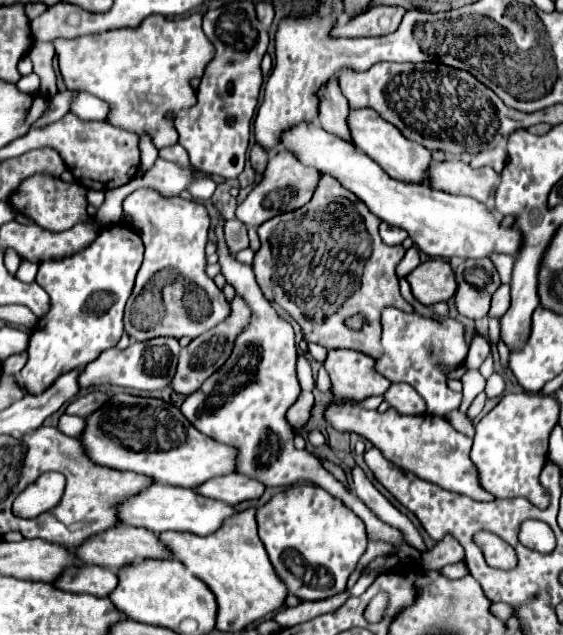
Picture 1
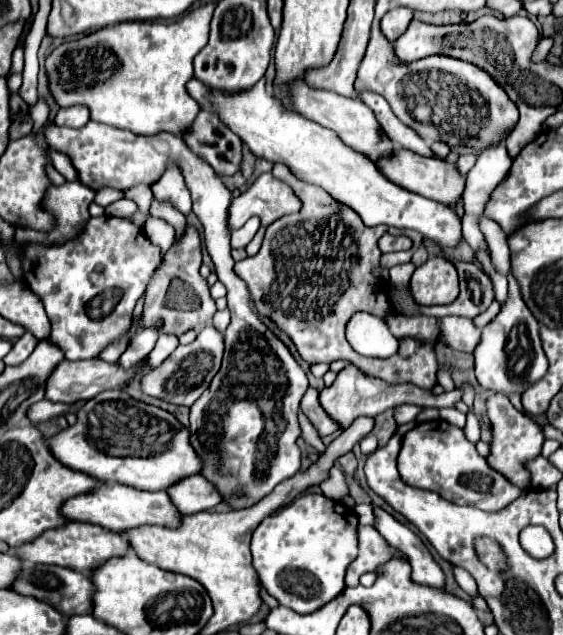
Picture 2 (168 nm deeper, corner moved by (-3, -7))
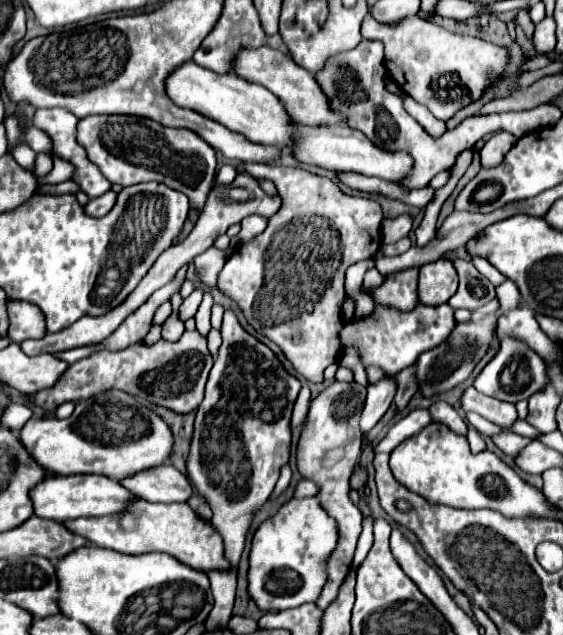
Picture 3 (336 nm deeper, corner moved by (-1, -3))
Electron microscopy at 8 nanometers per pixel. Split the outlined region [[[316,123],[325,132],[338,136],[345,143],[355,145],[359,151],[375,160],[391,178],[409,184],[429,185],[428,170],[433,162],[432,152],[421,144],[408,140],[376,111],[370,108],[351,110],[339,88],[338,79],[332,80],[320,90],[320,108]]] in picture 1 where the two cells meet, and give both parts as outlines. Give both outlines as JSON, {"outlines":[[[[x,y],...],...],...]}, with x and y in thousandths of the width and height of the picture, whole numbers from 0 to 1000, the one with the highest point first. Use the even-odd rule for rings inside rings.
{"outlines":[[[[600,124],[590,126],[588,131],[572,137],[563,197],[568,197],[577,208],[613,220],[613,225],[629,228],[618,195],[622,176],[618,159],[613,157],[602,139]]],[[[657,170],[623,173],[618,195],[631,231],[659,247],[659,252],[666,252],[689,277],[718,288],[762,291],[760,268],[769,255],[764,236],[725,220],[700,197],[680,189],[668,175]]]]}

